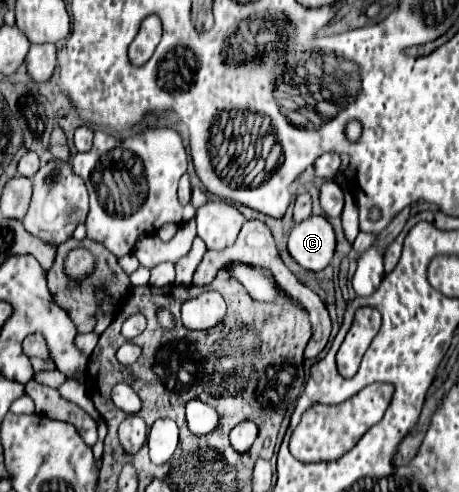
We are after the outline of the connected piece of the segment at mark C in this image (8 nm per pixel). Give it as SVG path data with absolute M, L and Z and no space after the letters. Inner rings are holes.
M310 216L294 226L288 238L290 256L306 270L324 270L336 250L336 236L324 216Z

